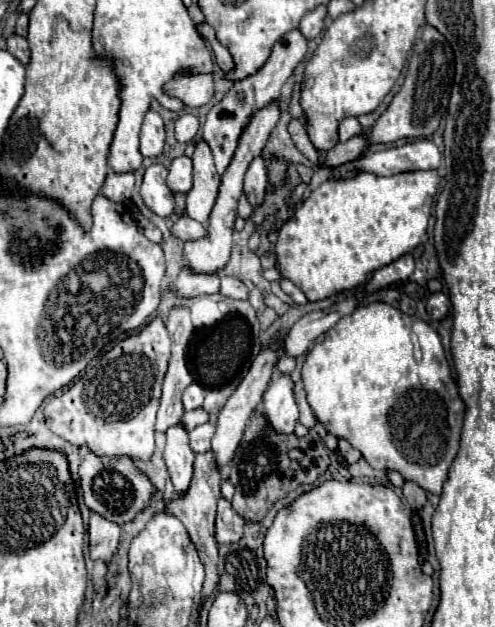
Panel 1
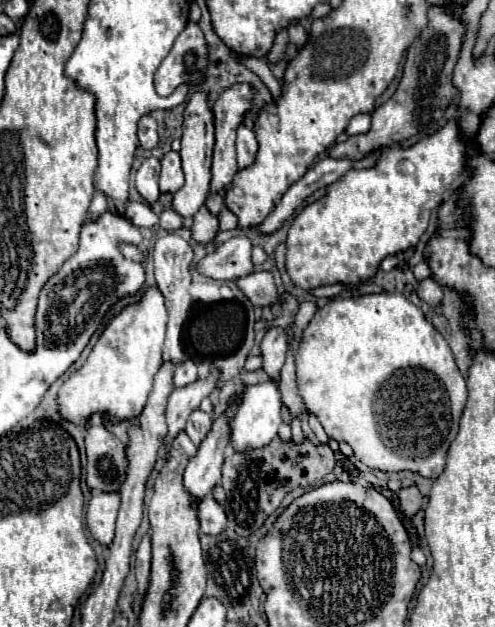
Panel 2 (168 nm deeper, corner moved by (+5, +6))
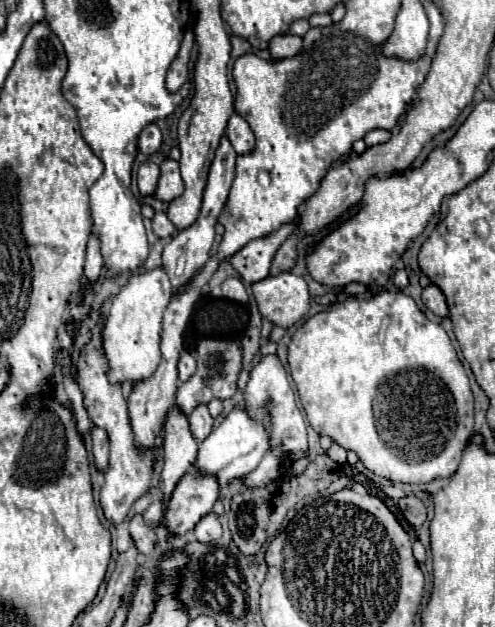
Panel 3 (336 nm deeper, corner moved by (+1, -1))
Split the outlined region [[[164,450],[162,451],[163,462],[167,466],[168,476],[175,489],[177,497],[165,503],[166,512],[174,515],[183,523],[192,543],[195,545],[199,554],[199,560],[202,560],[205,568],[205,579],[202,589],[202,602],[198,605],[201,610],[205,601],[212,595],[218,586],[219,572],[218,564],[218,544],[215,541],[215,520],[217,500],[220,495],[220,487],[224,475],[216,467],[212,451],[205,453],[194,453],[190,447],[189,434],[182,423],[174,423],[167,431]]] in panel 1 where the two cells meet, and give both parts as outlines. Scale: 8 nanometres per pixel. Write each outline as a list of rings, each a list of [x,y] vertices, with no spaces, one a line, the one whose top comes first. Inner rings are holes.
[[[174,423],[174,426],[170,426],[164,434],[166,442],[162,459],[167,466],[175,493],[181,496],[189,489],[196,453],[190,447],[189,434],[182,423]]]
[[[209,450],[205,453],[195,454],[193,475],[191,476],[191,482],[189,482],[189,489],[187,489],[186,494],[177,496],[165,503],[166,512],[170,512],[170,515],[174,515],[183,523],[192,543],[197,549],[199,560],[202,560],[203,567],[205,568],[202,602],[198,605],[198,610],[202,609],[205,601],[207,601],[208,597],[215,591],[219,581],[217,568],[218,544],[217,541],[215,541],[215,520],[217,500],[222,497],[222,495],[220,495],[220,487],[224,475],[221,476],[221,474],[223,474],[222,471],[215,465],[212,451]]]

